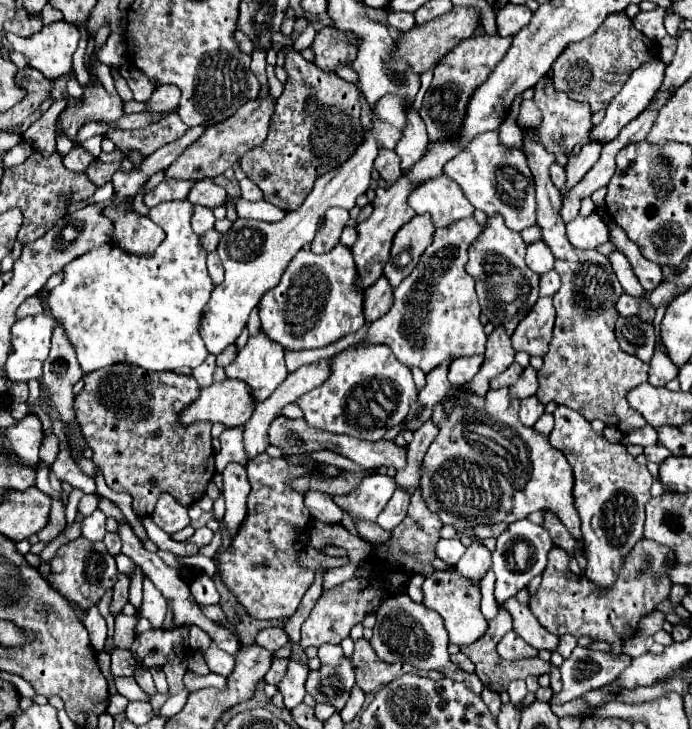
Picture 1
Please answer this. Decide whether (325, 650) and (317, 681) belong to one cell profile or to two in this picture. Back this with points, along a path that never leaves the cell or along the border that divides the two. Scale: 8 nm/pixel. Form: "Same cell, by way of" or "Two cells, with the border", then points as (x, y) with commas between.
Two cells, with the border (322, 664), (331, 664), (331, 666), (337, 666), (337, 664), (339, 664), (339, 660), (342, 659), (342, 657), (344, 656)

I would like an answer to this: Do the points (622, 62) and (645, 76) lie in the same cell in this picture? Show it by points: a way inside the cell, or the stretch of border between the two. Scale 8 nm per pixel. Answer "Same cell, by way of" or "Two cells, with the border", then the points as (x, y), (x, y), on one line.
Two cells, with the border (606, 110), (636, 69), (658, 59)

